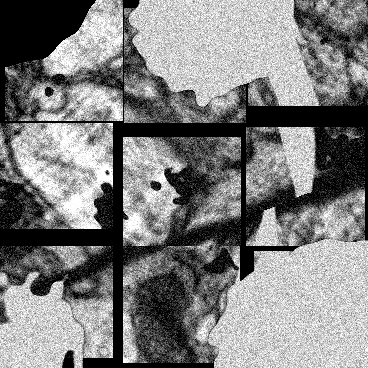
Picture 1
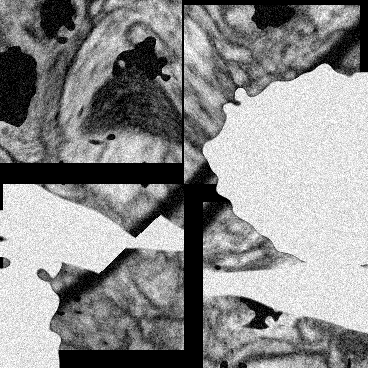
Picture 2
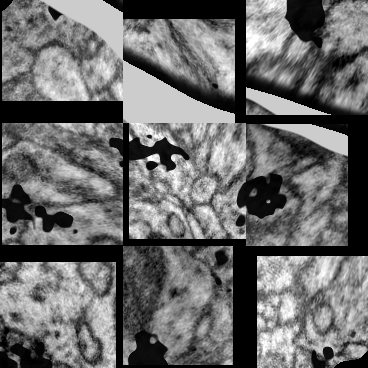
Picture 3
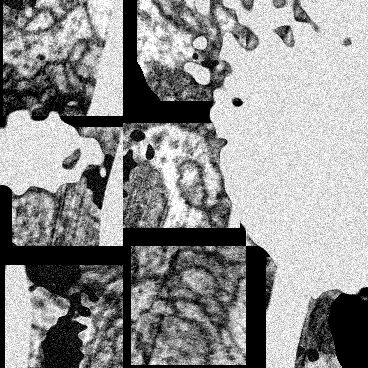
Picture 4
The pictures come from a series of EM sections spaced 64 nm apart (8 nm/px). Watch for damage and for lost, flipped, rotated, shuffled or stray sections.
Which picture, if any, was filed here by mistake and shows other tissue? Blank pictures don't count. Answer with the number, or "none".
1

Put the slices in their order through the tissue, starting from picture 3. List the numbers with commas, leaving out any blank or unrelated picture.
3, 2, 4

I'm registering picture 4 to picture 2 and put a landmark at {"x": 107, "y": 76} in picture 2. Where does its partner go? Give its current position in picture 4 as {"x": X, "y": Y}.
{"x": 154, "y": 166}

